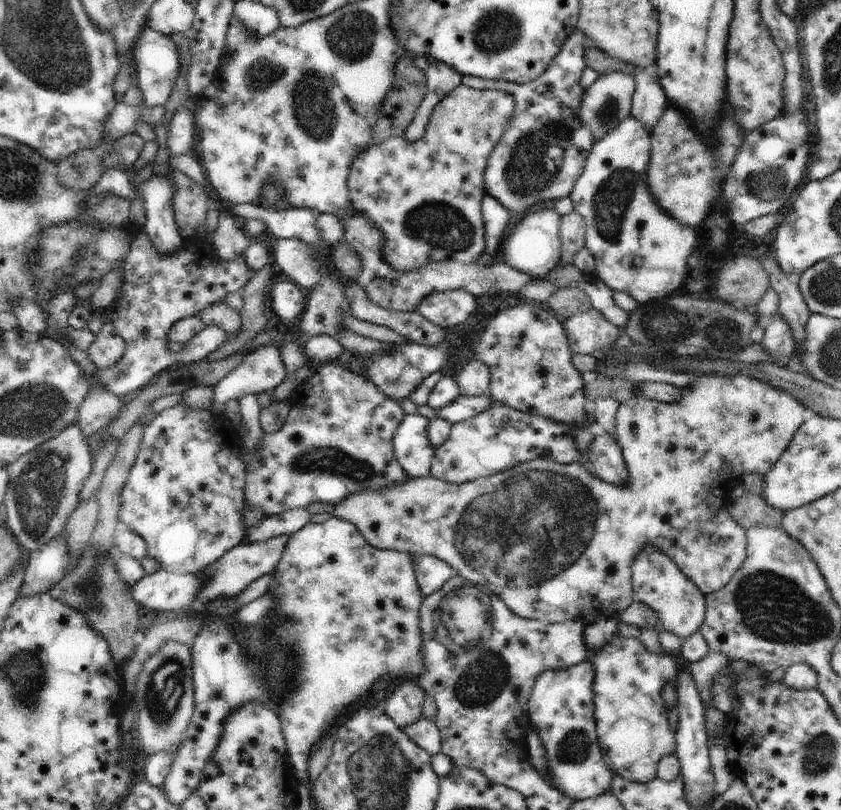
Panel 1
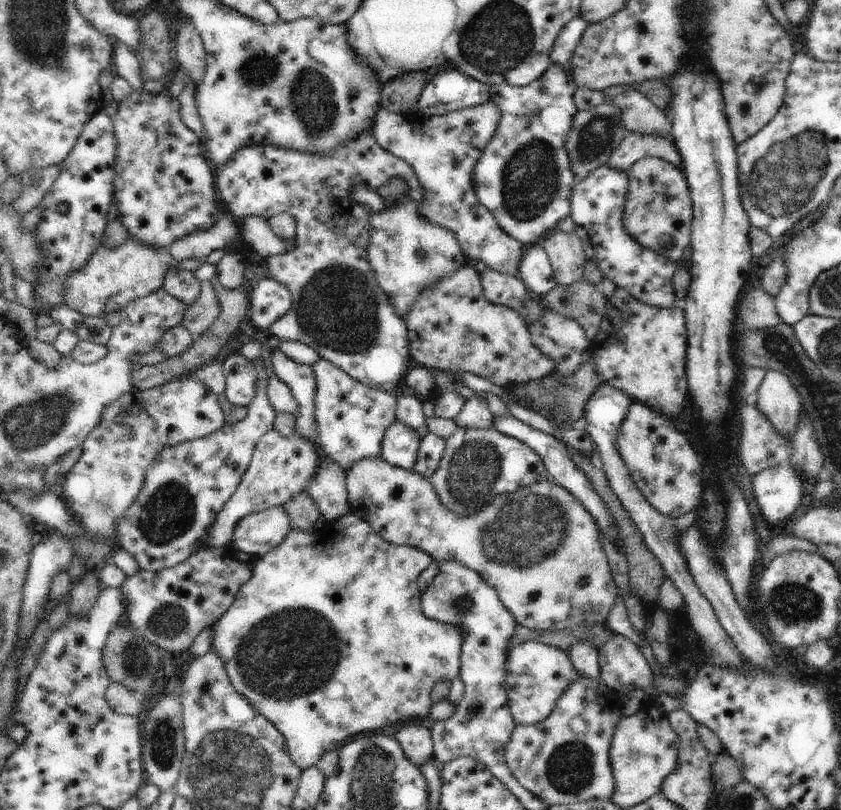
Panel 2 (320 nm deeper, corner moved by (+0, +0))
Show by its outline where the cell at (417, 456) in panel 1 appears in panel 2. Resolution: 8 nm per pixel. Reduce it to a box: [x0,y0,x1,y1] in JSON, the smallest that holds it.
[381,421,419,470]

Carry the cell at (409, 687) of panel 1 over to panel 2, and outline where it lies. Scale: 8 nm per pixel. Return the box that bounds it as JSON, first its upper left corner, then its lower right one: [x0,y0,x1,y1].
[394,722,434,768]

